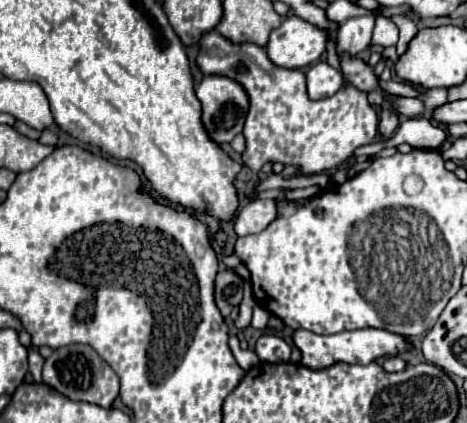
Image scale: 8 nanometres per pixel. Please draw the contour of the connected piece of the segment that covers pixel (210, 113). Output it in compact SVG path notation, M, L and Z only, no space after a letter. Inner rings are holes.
M206 76L196 88L196 96L202 102L202 124L206 134L216 144L230 144L236 134L242 132L248 114L248 96L238 82L220 76Z

